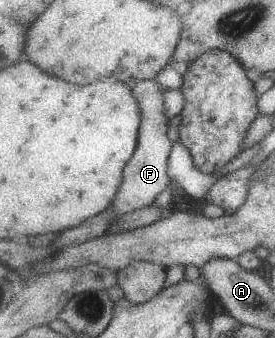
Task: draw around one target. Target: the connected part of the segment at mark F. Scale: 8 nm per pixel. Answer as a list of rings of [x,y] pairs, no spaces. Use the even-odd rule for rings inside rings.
[[[145,79],[132,85],[135,96],[140,102],[144,122],[140,132],[140,147],[137,149],[132,162],[128,164],[125,182],[114,200],[114,204],[110,207],[114,209],[115,218],[113,220],[121,218],[127,212],[152,206],[159,195],[172,186],[173,180],[170,175],[170,158],[175,143],[169,138],[171,118],[167,116],[167,106],[165,106],[165,94],[170,90],[161,86],[157,79]]]

